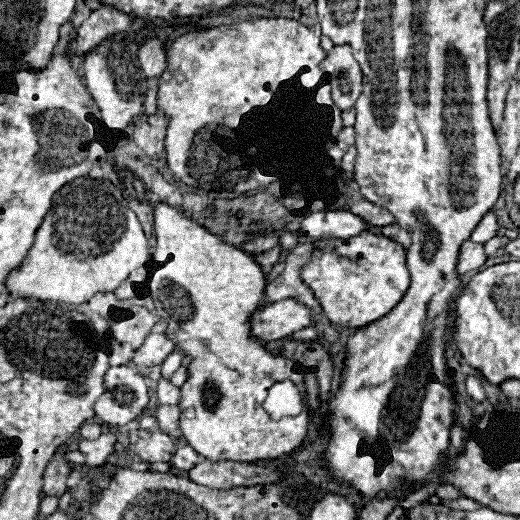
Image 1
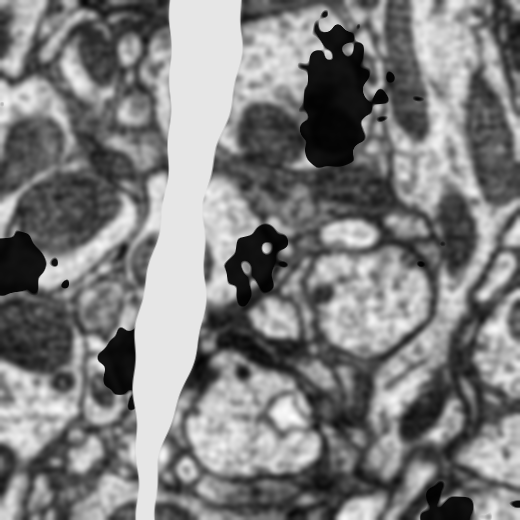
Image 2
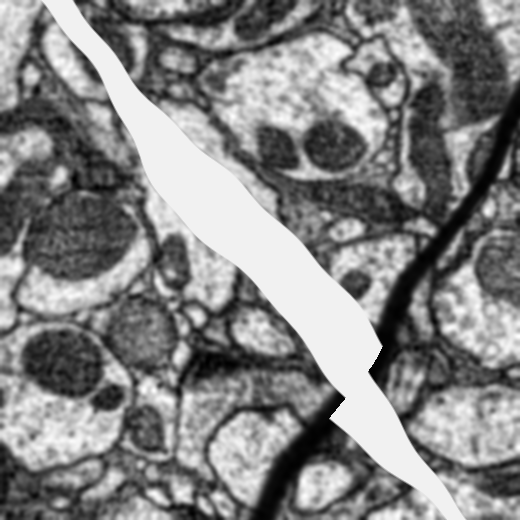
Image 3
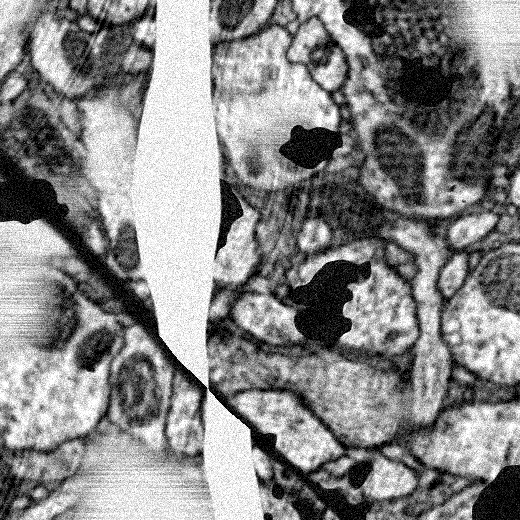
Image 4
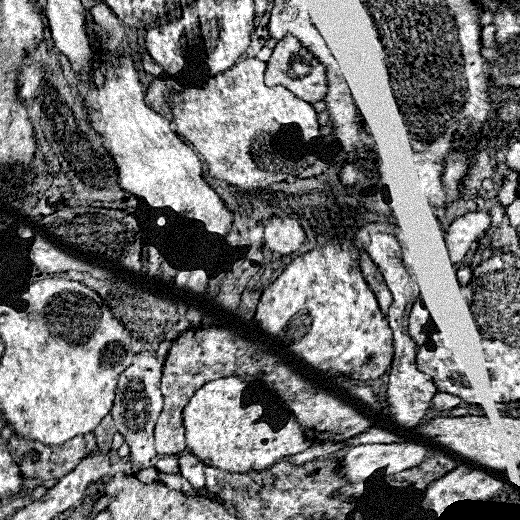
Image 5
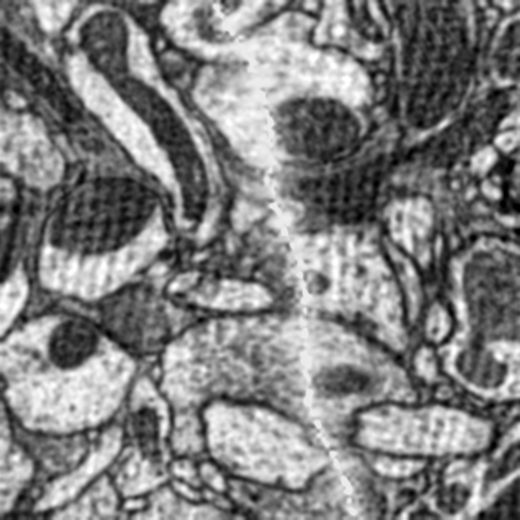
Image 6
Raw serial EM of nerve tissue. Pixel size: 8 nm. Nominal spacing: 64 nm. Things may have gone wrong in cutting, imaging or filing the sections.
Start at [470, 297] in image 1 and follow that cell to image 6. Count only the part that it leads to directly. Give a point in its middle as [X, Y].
[516, 341]

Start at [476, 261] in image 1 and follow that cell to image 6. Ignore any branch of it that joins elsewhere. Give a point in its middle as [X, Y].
[440, 321]

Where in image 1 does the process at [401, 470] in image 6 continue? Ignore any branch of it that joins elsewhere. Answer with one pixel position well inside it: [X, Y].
[335, 512]

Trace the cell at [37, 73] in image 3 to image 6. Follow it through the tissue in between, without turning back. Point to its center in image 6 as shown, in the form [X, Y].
[17, 101]

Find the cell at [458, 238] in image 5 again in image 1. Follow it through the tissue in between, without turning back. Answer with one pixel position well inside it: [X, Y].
[488, 228]

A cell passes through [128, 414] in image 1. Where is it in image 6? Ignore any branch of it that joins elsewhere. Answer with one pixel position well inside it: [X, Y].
[147, 422]

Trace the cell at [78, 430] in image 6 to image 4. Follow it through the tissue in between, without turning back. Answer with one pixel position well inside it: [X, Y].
[39, 354]

